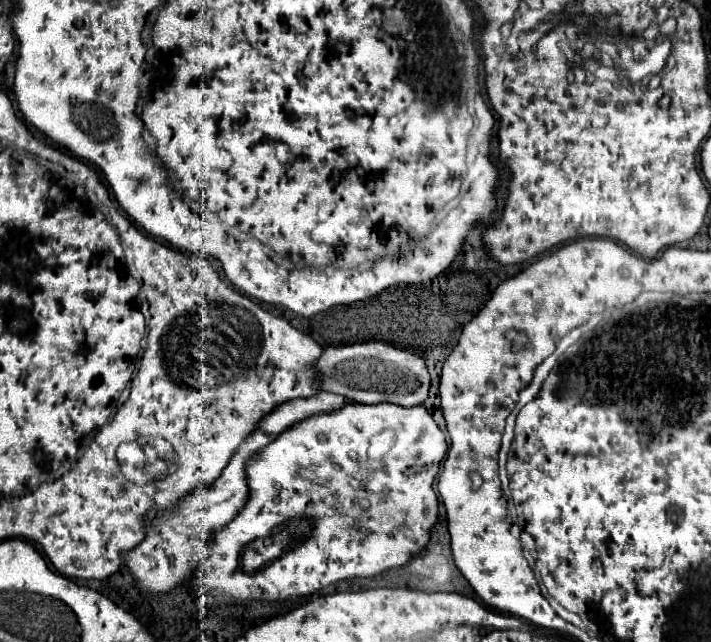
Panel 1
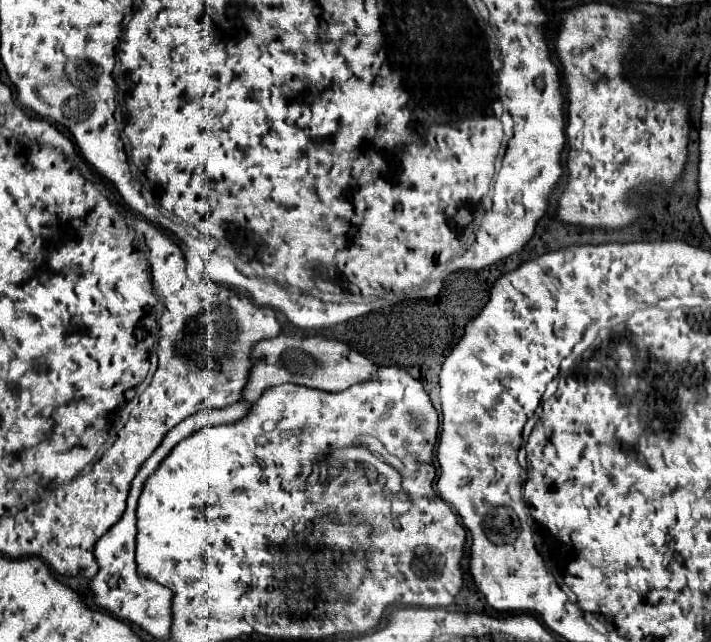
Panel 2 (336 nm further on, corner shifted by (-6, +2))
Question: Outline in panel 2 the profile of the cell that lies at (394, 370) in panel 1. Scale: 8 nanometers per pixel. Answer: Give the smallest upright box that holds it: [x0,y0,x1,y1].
[243,335,379,403]

